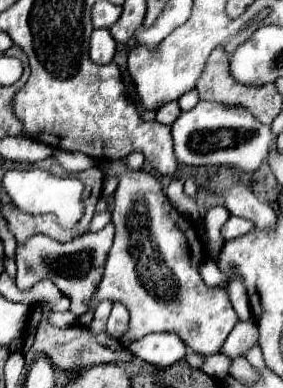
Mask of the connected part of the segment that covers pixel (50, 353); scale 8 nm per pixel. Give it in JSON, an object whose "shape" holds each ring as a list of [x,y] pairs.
{"shape":[[[37,306],[31,310],[29,322],[27,322],[27,332],[23,332],[23,350],[21,350],[26,364],[33,364],[39,354],[45,354],[51,360],[51,364],[61,370],[85,368],[85,366],[93,366],[93,364],[127,362],[131,358],[131,352],[125,350],[125,346],[119,340],[109,338],[103,332],[93,336],[93,332],[83,326],[69,326],[69,328],[51,326],[47,320],[47,312],[49,312],[47,306]]]}

